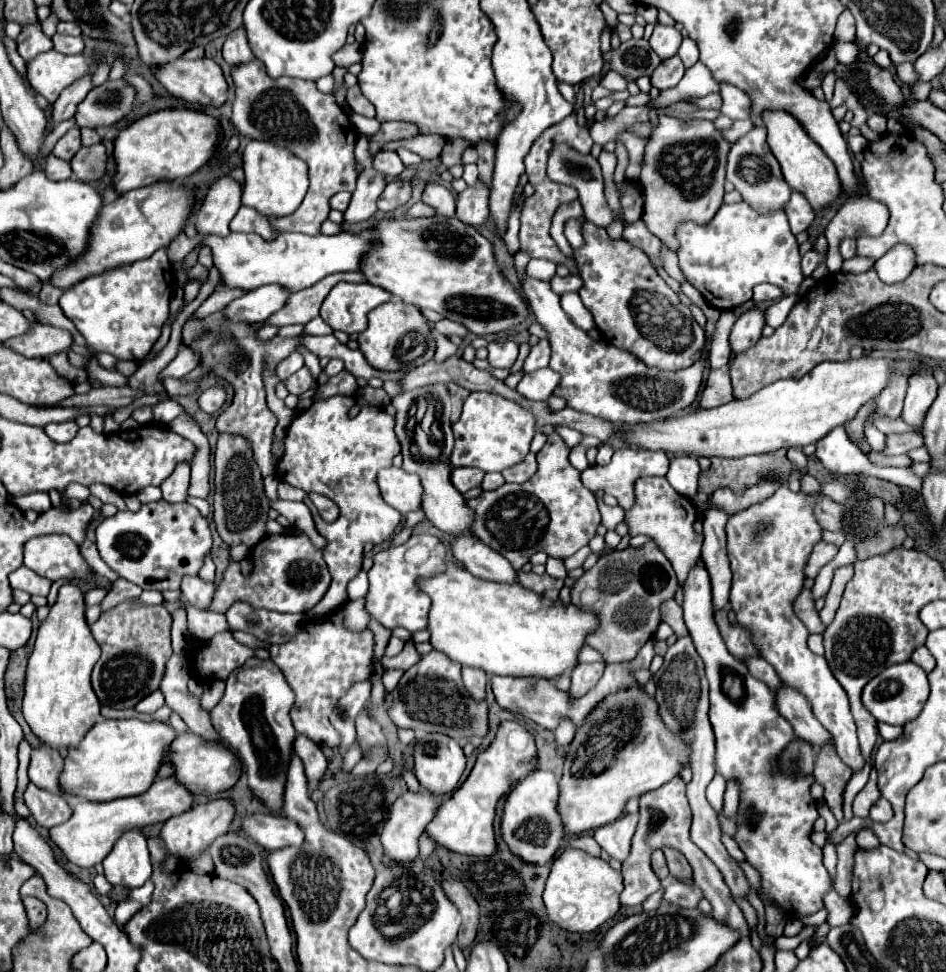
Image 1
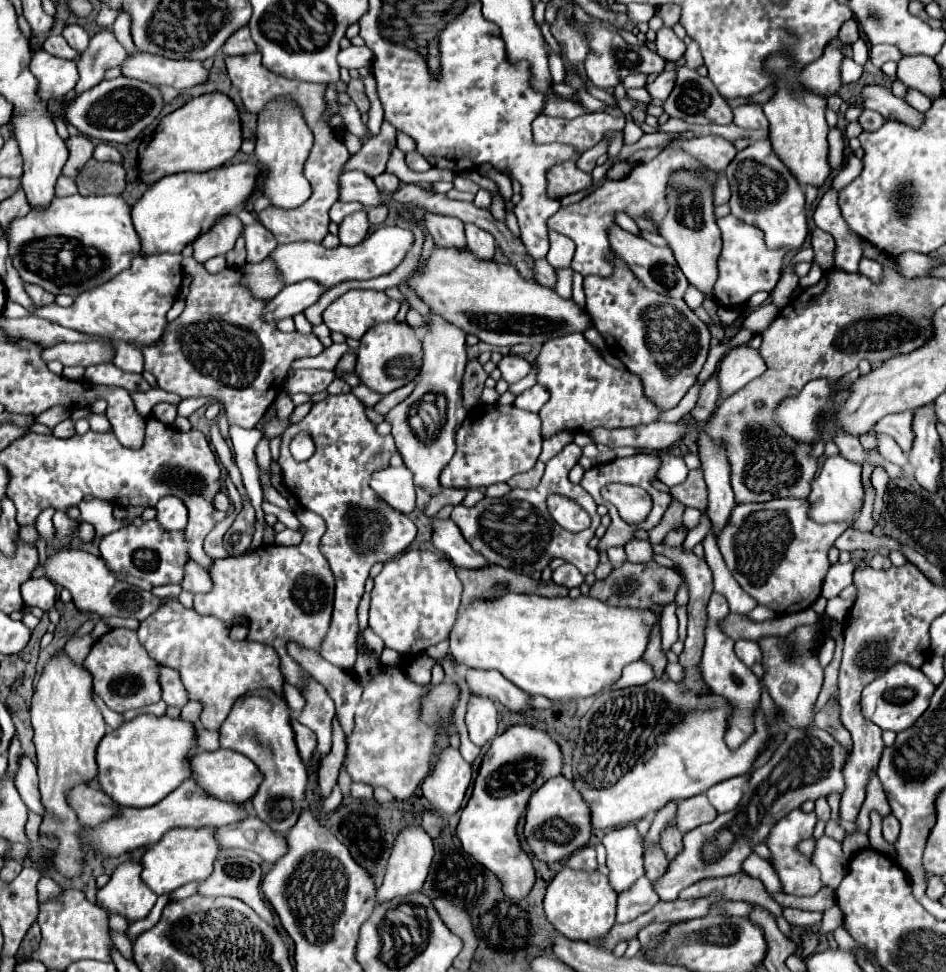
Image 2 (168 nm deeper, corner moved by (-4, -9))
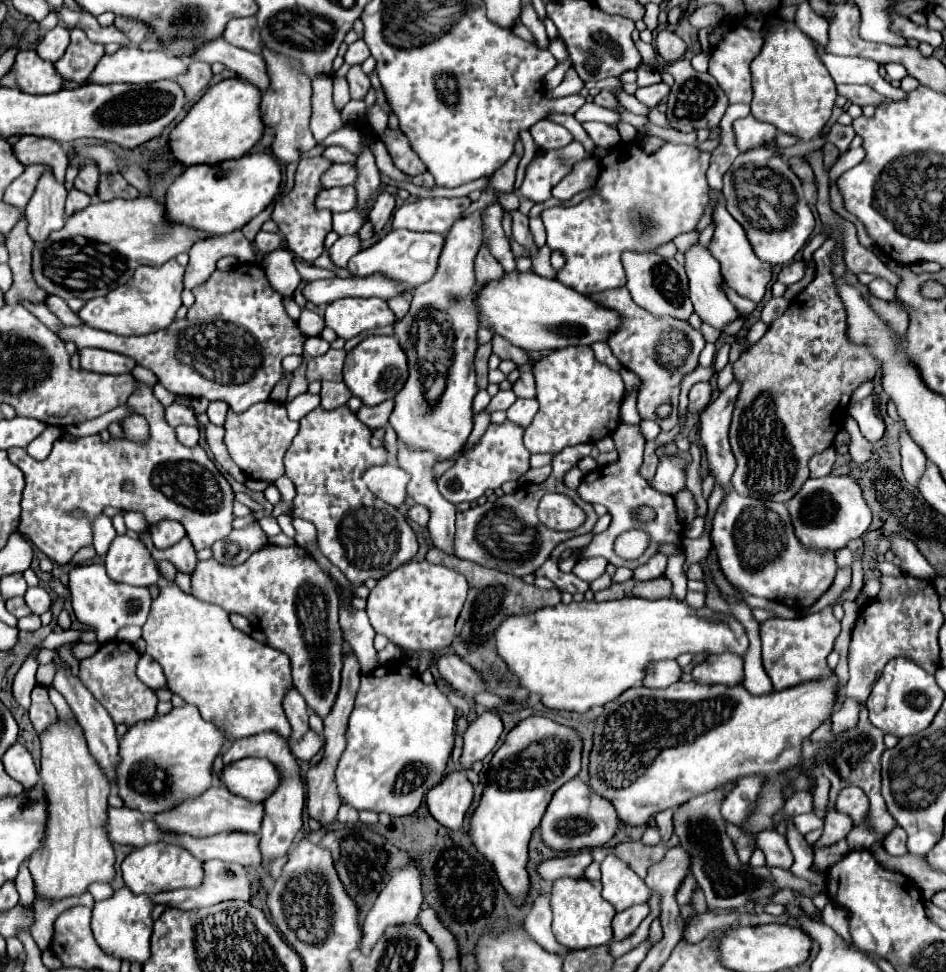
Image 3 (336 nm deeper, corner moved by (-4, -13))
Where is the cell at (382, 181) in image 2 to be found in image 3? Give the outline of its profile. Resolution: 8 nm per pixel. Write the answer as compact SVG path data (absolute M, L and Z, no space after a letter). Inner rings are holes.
M381 192L381 194L377 196L377 202L375 202L373 210L369 212L369 220L373 222L375 232L379 232L379 230L385 226L385 222L387 222L387 220L391 218L391 214L393 214L393 208L395 208L395 198L393 198L389 192Z

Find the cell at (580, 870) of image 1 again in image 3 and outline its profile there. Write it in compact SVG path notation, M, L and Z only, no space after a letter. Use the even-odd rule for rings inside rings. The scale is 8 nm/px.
M587 878L555 880L551 890L551 910L553 910L553 934L559 940L559 944L571 950L601 946L613 938L611 920L615 916L615 908L601 896L599 882L591 882Z

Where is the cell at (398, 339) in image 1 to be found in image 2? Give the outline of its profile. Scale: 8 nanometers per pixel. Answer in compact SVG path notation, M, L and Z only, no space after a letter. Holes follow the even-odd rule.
M391 320L385 324L373 326L361 338L361 344L357 350L355 374L361 378L361 382L367 388L385 396L401 388L403 384L409 384L411 380L415 380L415 376L421 370L421 362L423 362L423 348L421 348L421 340L415 334L415 328Z

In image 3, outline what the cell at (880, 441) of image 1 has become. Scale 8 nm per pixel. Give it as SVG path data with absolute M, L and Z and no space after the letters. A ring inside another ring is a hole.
M905 426L899 432L899 450L901 450L901 466L903 466L905 480L911 484L917 484L919 476L923 474L927 458L923 454L923 450L911 440Z

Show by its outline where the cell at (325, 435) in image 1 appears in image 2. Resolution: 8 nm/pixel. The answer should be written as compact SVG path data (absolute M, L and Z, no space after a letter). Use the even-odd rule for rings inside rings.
M351 392L315 402L311 412L301 422L289 426L281 436L281 456L277 462L287 490L297 498L301 508L319 514L327 526L321 538L321 552L331 564L337 588L333 620L323 640L321 656L341 670L353 670L357 660L357 606L371 566L401 554L417 534L415 524L403 512L383 502L369 486L371 474L387 468L395 452L393 436L379 436L375 432L375 424L365 416L365 406ZM301 430L307 430L317 446L315 454L305 462L297 462L289 452L291 438Z

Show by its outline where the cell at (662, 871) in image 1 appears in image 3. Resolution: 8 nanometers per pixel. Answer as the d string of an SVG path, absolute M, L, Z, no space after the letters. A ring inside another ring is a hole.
M637 840L637 842L623 842L623 844L615 846L615 854L621 860L625 860L641 878L645 878L649 866L663 860L665 848L663 848L663 844L647 846L641 840Z

